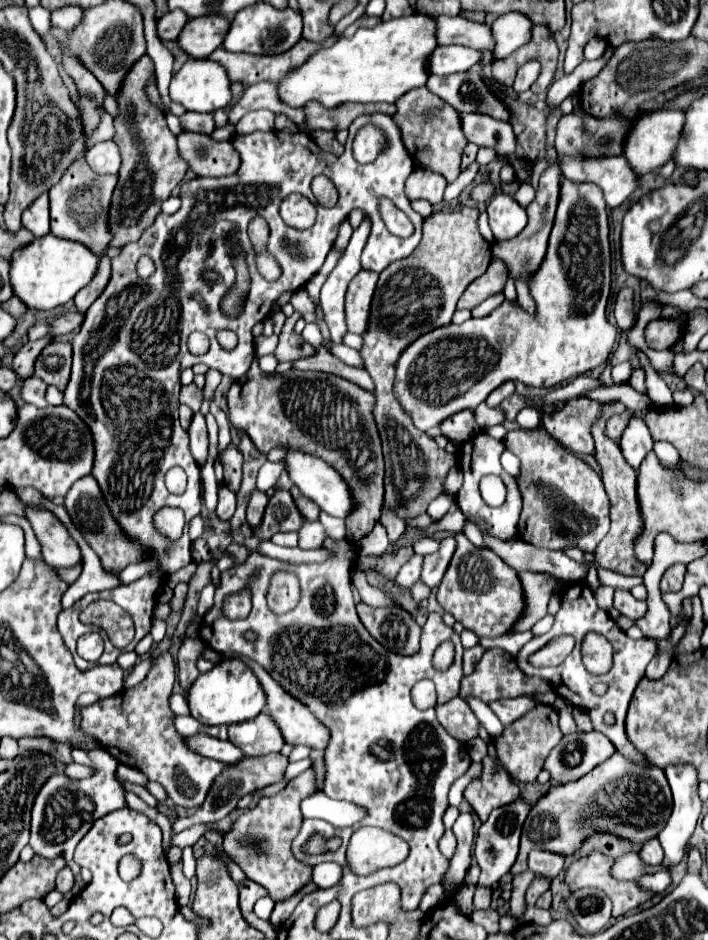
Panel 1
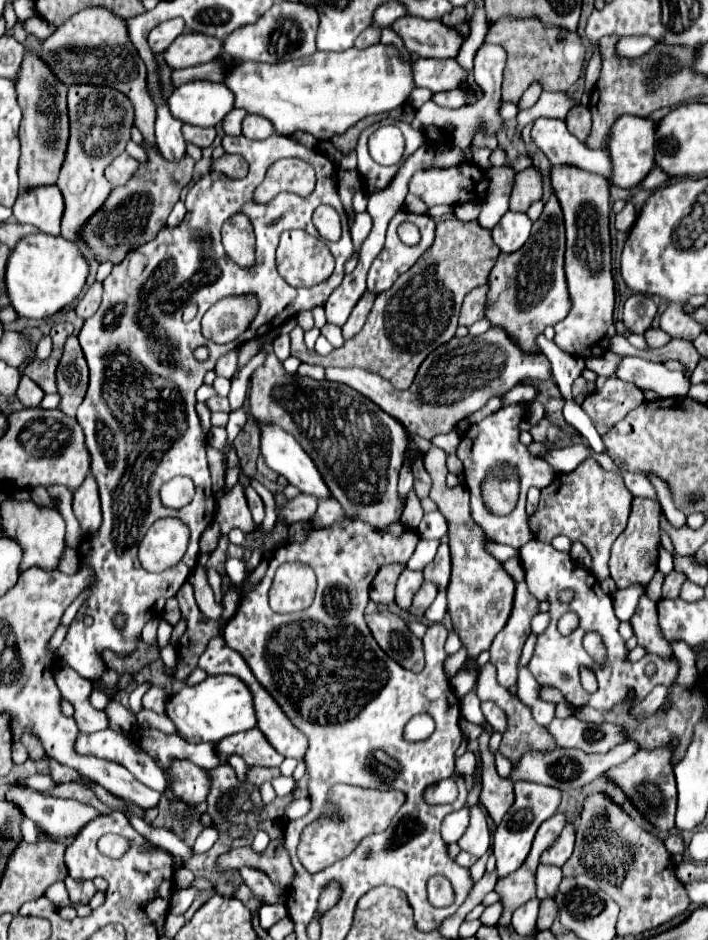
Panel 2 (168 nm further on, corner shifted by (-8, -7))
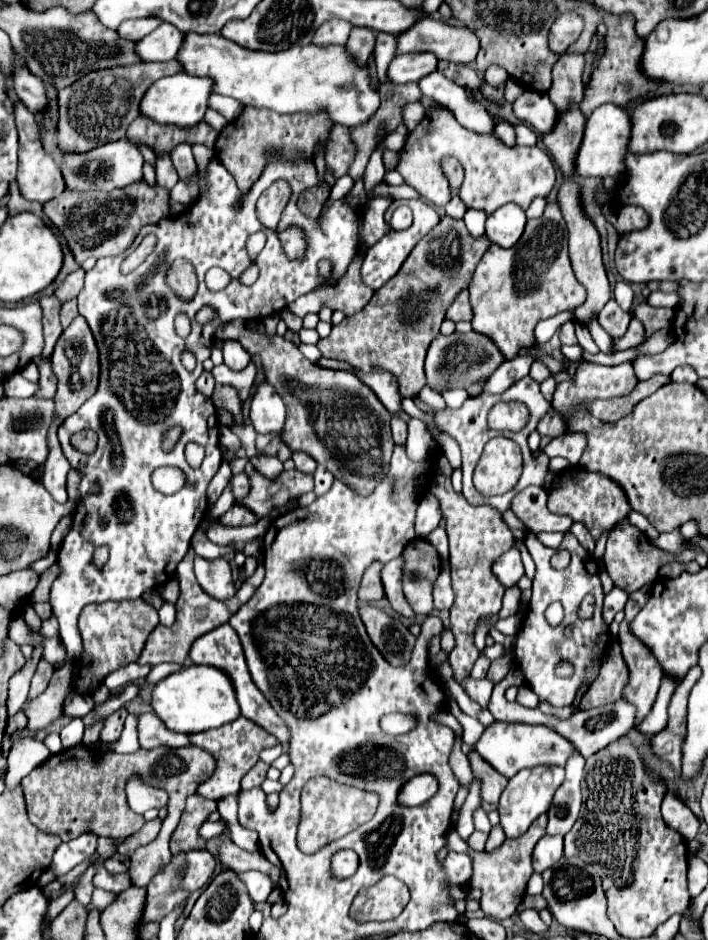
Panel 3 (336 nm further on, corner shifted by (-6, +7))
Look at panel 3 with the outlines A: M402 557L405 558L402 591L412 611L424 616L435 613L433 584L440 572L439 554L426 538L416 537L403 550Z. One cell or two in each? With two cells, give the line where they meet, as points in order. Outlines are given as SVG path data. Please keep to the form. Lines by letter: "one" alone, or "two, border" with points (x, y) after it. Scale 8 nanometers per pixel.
A: one

